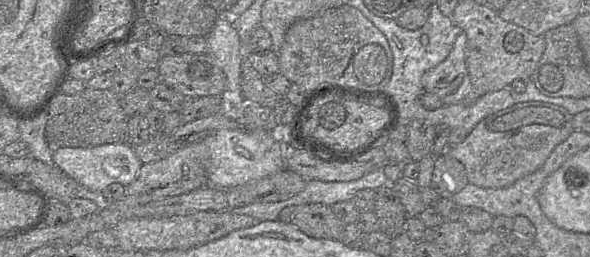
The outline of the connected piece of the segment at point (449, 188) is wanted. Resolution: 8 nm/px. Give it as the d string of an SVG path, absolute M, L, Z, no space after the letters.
M445 153L435 157L431 188L440 197L452 198L467 184L466 170L459 160Z

